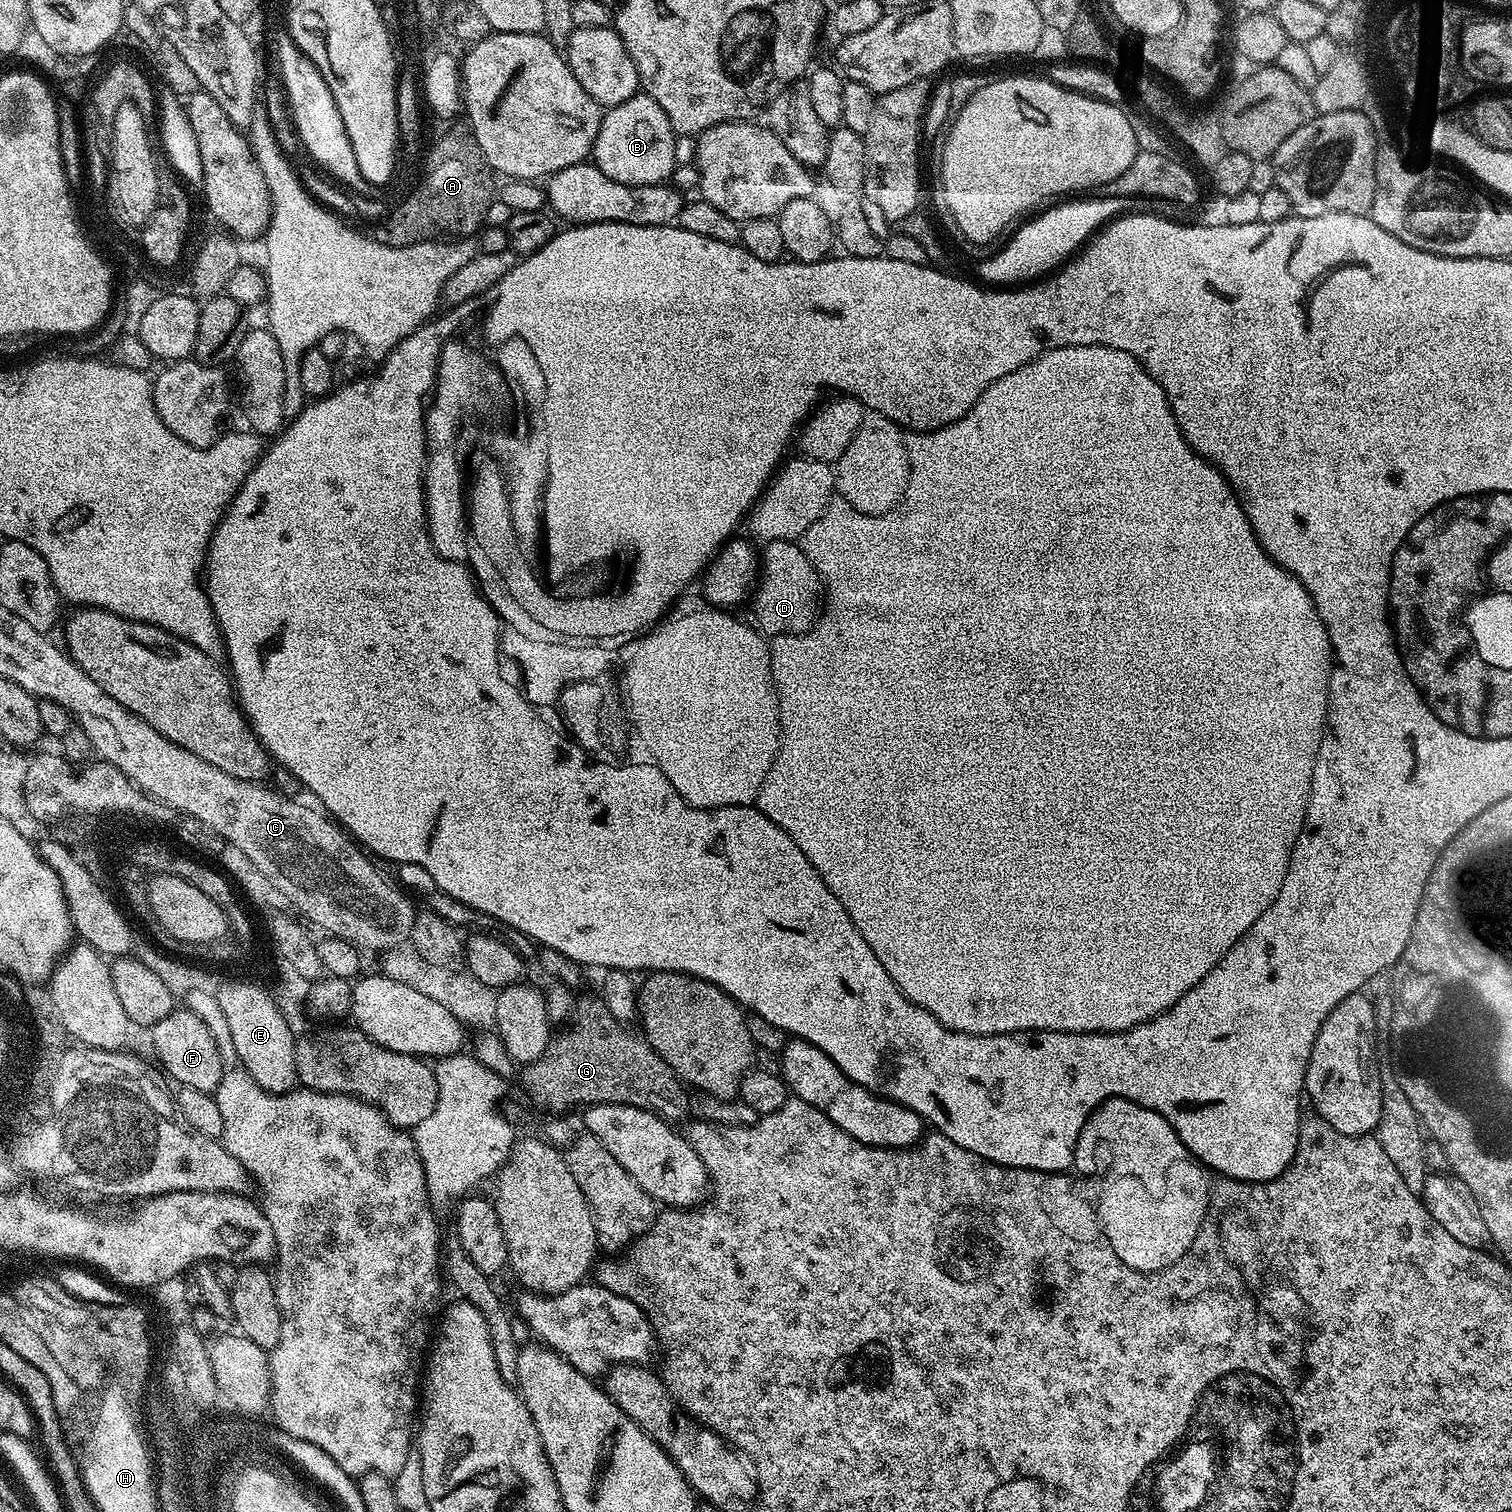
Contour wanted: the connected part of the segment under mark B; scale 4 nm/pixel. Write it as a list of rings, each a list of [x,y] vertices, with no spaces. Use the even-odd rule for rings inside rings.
[[[637,94],[630,97],[626,102],[607,109],[600,117],[600,129],[596,135],[596,141],[592,147],[591,159],[598,170],[606,174],[606,178],[614,178],[614,182],[622,182],[626,186],[650,186],[651,184],[663,184],[669,178],[668,175],[678,168],[675,158],[675,142],[677,137],[672,131],[670,122],[654,102],[654,98]]]

